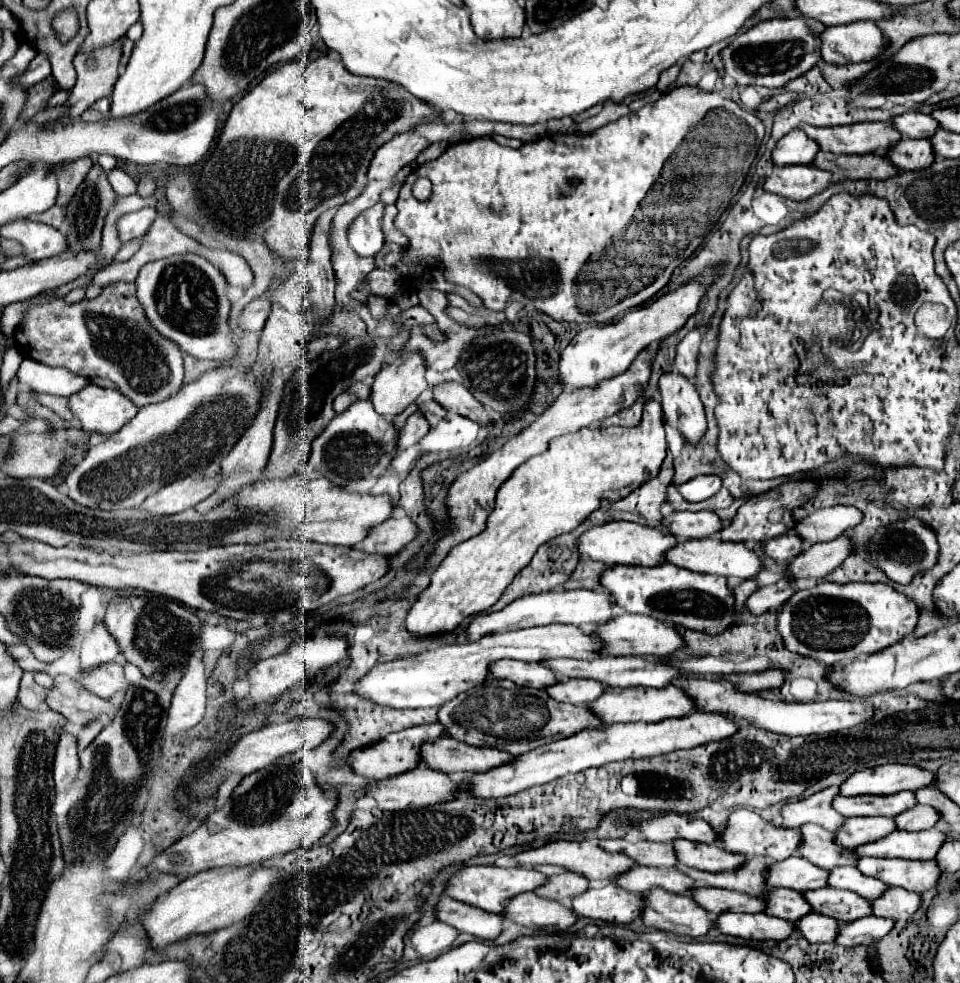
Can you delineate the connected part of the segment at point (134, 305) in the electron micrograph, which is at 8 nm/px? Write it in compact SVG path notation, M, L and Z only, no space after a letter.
M110 282L108 286L102 288L100 296L96 296L94 300L80 300L80 302L74 302L74 304L68 304L64 302L62 296L52 296L50 300L44 300L44 302L36 302L36 304L30 304L26 310L24 310L24 318L22 322L16 326L14 330L14 340L16 340L16 348L20 348L20 352L32 360L38 360L46 366L60 366L60 368L66 368L70 370L72 374L78 374L78 376L84 376L84 378L92 378L92 376L98 376L98 378L108 378L116 384L116 388L126 396L130 398L138 408L142 406L148 406L148 404L154 404L154 402L162 402L166 398L170 398L172 394L176 394L182 386L184 386L184 374L182 374L182 354L178 350L178 346L174 346L174 342L164 342L162 336L154 334L154 328L146 322L146 316L142 314L142 306L138 306L138 300L136 300L136 294L134 294L136 286L130 284L130 282Z

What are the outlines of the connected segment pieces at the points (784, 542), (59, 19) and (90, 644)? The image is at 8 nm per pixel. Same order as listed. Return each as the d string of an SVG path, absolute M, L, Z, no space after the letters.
M788 532L782 534L782 538L772 538L770 542L766 542L766 554L776 562L790 562L802 552L802 542L804 540L798 534Z
M66 10L66 12L58 14L56 18L53 18L52 26L54 26L56 34L62 38L62 42L70 40L70 38L76 34L76 30L78 30L76 12L74 12L74 10Z
M98 622L88 634L80 650L80 662L82 662L82 672L92 670L100 664L114 662L118 660L118 646L114 646L114 638L106 634L106 628L102 622Z

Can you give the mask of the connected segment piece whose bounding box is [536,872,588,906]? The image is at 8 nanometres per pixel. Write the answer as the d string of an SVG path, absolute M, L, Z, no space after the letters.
M564 872L560 876L550 876L550 882L546 882L546 886L542 886L542 890L536 892L568 906L576 896L584 894L586 890L588 890L588 880L582 874Z

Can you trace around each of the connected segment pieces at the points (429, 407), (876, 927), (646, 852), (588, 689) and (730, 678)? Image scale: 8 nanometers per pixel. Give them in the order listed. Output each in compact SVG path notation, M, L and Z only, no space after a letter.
M424 400L424 402L420 402L420 410L424 412L424 416L428 418L428 424L434 428L440 420L444 420L446 418L446 410L438 404L438 402L434 402L434 400Z
M866 916L860 920L854 920L846 926L842 926L836 942L844 946L860 946L870 944L870 940L882 940L890 930L894 928L892 918L878 918L878 916Z
M600 840L600 846L608 852L624 852L630 856L636 864L642 866L658 866L658 868L670 868L678 866L678 858L674 854L672 844L664 842L630 842L630 840Z
M566 680L558 686L550 686L548 694L556 702L570 702L570 704L590 704L606 692L606 684L594 680Z
M772 668L766 672L732 672L732 674L724 674L722 680L728 682L734 690L744 692L744 694L756 694L760 690L774 690L780 688L786 680L786 670L780 668Z

